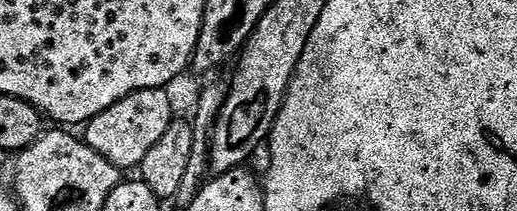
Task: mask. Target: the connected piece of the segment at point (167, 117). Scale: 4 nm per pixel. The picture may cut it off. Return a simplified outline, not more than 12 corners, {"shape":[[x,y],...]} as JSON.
{"shape":[[134,91],[85,124],[84,142],[141,168],[175,122],[171,92]]}

